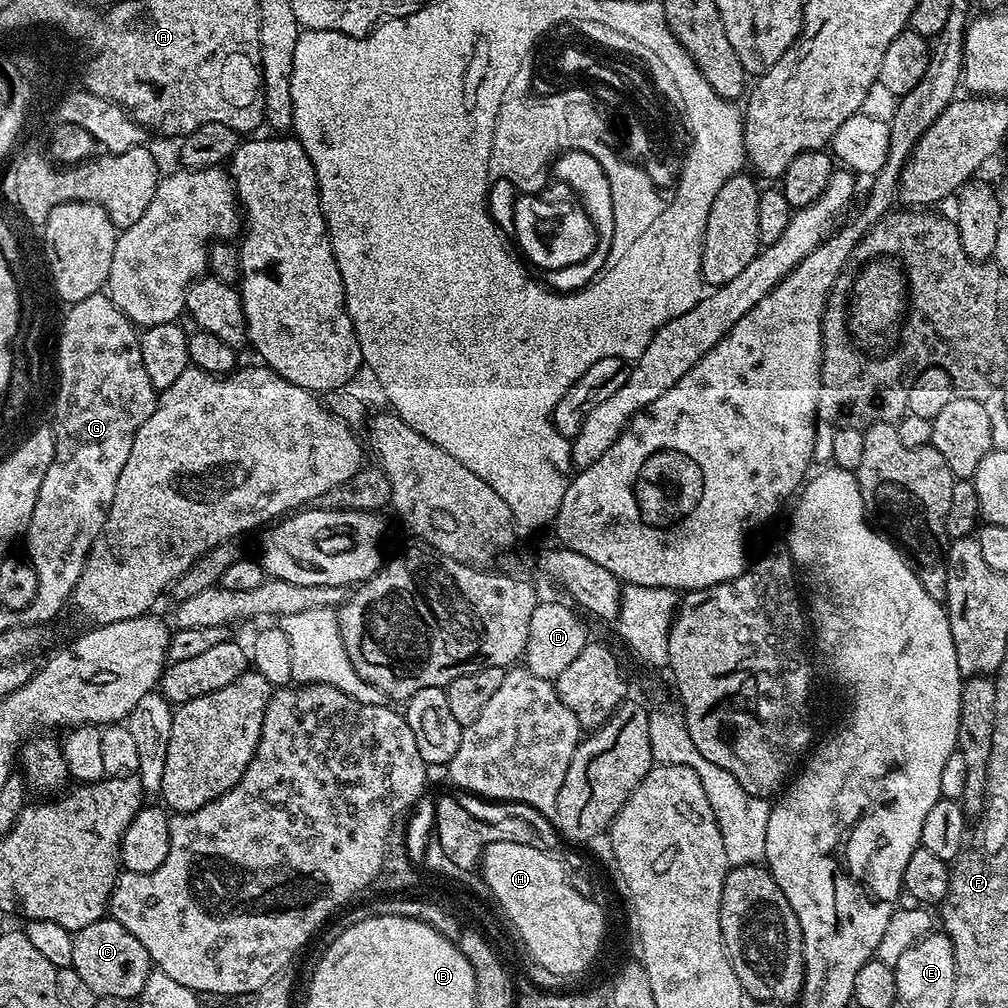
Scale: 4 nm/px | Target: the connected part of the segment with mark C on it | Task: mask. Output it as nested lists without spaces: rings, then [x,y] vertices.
[[[105,918],[82,926],[72,937],[74,942],[74,962],[72,968],[78,970],[80,977],[94,990],[96,997],[126,998],[136,1000],[146,986],[146,978],[154,970],[146,946],[114,919]]]

